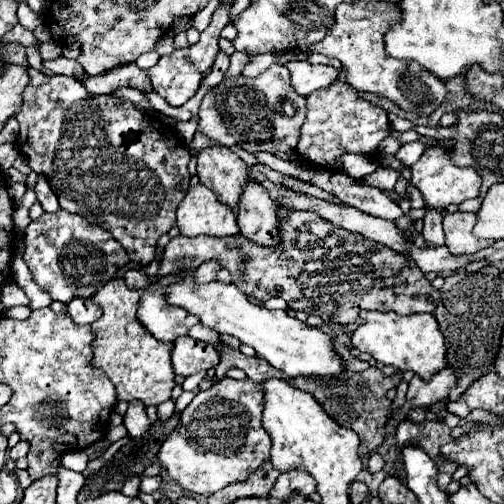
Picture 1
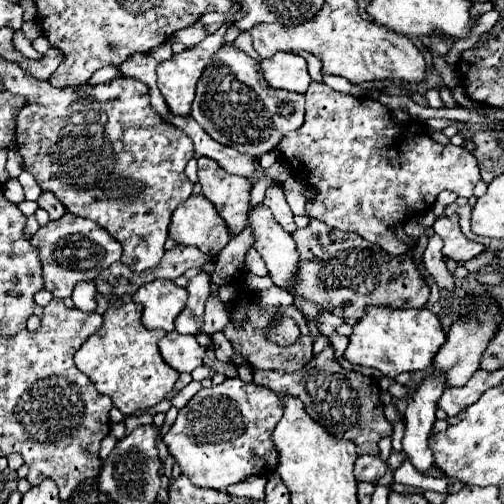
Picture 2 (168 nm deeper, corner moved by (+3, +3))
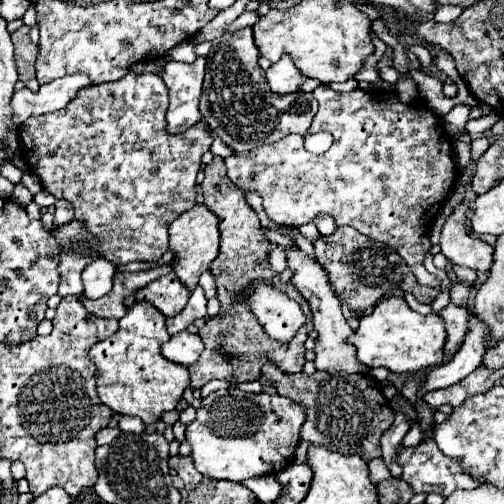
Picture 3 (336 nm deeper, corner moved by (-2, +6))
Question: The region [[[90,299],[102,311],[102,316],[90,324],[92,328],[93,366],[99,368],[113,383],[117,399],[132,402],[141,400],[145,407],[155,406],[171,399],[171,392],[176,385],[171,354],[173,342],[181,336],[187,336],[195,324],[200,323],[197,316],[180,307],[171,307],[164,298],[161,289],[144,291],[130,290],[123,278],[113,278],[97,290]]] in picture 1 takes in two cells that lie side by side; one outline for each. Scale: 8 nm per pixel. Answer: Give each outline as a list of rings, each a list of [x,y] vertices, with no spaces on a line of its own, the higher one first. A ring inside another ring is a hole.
[[[113,278],[97,290],[90,299],[102,311],[102,316],[90,324],[92,328],[93,366],[99,368],[113,383],[117,399],[141,400],[145,407],[171,399],[176,385],[171,354],[173,343],[156,340],[137,318],[140,291],[130,290],[123,278]]]
[[[161,289],[144,291],[140,295],[137,318],[156,340],[171,343],[181,336],[187,336],[190,328],[200,323],[197,316],[184,308],[171,307]]]

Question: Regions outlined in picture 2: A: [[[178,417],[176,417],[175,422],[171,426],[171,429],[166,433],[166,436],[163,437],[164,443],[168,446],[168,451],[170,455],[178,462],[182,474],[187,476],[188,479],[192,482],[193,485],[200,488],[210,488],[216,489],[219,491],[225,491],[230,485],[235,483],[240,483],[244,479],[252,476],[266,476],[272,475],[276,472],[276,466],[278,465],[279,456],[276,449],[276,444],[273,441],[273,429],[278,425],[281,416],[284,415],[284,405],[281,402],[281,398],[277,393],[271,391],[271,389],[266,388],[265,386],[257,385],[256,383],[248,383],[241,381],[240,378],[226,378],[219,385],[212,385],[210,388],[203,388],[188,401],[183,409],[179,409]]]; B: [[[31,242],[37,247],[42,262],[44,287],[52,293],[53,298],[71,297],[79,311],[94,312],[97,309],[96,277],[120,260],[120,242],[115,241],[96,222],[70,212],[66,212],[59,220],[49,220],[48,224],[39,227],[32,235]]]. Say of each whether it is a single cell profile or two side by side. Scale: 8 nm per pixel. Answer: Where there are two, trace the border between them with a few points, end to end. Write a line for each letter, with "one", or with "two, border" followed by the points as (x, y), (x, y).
A: one
B: two, border (94, 280), (81, 280), (72, 289), (71, 296)

